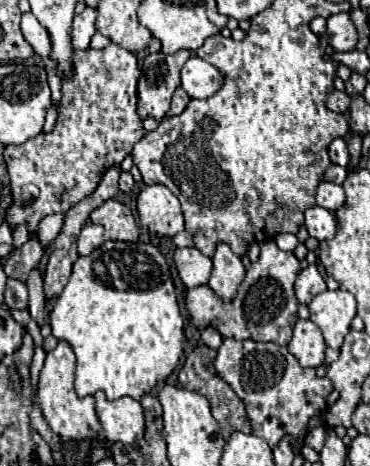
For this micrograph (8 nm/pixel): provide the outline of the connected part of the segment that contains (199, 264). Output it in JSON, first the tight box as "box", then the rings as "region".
{"box":[174,246,212,288],"region":[[[190,246],[190,248],[174,248],[174,264],[176,270],[182,278],[182,282],[188,288],[206,284],[210,278],[210,270],[212,270],[212,260],[208,256],[204,256],[198,248]]]}

